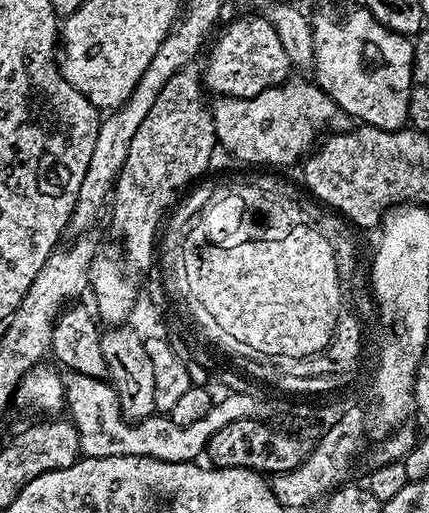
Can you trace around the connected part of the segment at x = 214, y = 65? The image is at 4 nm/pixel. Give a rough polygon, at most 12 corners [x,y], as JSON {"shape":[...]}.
{"shape":[[266,16],[224,28],[202,67],[212,95],[252,98],[288,81]]}

